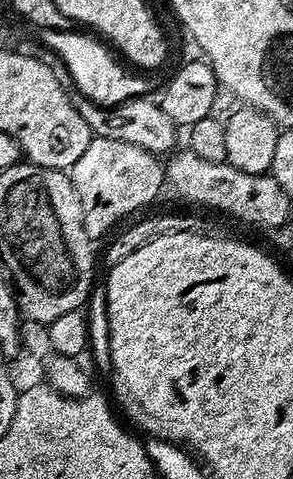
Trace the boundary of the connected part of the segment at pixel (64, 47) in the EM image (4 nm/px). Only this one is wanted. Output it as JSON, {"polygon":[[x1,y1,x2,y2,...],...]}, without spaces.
{"polygon":[[44,28,40,31,41,40,61,58,66,66,66,73,72,78,76,87,93,103,112,107,115,104,142,97,149,90,152,91,153,85,151,86,147,79,127,74,121,67,117,66,107,52,108,47,104,43,92,35,89,37,69,31]]}

